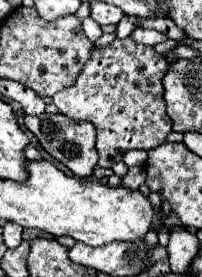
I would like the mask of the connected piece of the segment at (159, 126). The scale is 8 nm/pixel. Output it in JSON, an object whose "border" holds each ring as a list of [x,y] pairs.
{"border":[[[132,38],[114,40],[106,46],[94,46],[90,60],[84,64],[82,74],[78,80],[70,86],[60,90],[52,102],[60,110],[60,114],[82,120],[86,118],[96,126],[98,138],[96,138],[96,150],[98,150],[98,166],[110,168],[114,162],[120,162],[126,150],[138,148],[138,150],[150,150],[158,144],[166,142],[166,136],[172,132],[172,120],[168,120],[166,104],[164,104],[164,86],[162,78],[168,72],[168,60],[154,50],[154,46],[138,44]]]}

